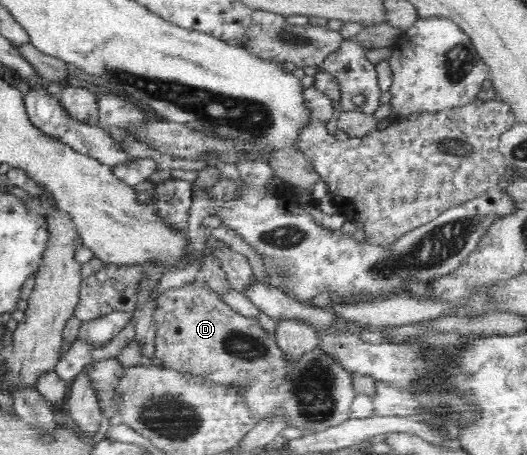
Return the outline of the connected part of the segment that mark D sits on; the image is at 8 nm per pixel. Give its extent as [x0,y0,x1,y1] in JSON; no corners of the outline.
[153,277,356,432]

